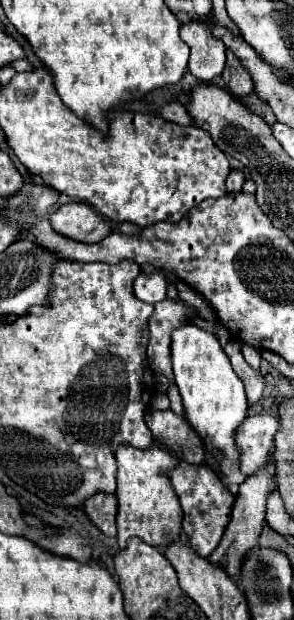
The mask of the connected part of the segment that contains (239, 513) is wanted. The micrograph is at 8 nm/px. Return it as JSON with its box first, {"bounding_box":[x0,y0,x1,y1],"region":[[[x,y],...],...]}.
{"bounding_box":[209,453,277,579],"region":[[[269,453],[269,461],[241,483],[239,495],[237,495],[235,505],[233,505],[231,523],[225,529],[225,535],[223,535],[219,547],[209,555],[209,561],[213,561],[219,567],[223,567],[233,579],[237,579],[237,575],[239,575],[239,565],[241,565],[245,553],[257,545],[259,533],[261,533],[263,523],[265,523],[265,501],[267,501],[267,497],[275,489],[277,489],[277,481],[275,481],[275,459],[273,459],[273,453]]]}

